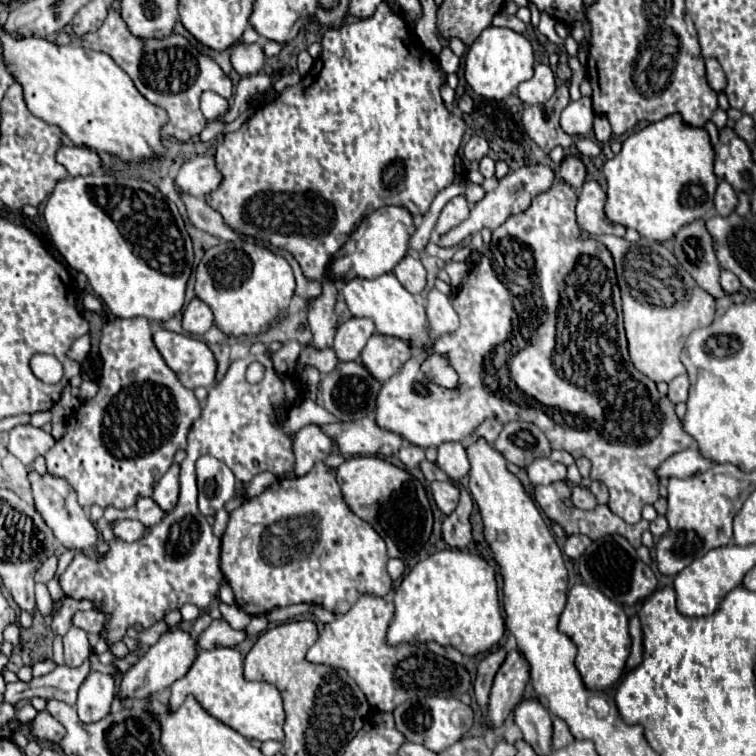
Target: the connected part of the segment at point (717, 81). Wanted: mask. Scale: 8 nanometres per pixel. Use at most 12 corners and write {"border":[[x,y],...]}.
{"border":[[715,58],[707,60],[707,82],[717,94],[725,88],[725,74]]}

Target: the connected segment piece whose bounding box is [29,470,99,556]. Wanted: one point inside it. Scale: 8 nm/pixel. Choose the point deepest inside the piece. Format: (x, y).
(54, 498)

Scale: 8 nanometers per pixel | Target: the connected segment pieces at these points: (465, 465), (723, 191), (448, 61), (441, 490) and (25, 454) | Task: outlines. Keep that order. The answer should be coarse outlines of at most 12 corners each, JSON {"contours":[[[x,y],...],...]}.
{"contours":[[[459,442],[439,446],[437,466],[453,480],[469,474]],[[721,180],[715,192],[715,210],[729,216],[737,206],[737,194]],[[443,46],[439,64],[445,74],[457,72],[459,58]],[[433,482],[431,494],[443,514],[459,502],[459,490],[449,482]],[[21,424],[9,430],[7,450],[25,466],[43,456],[55,438]]]}

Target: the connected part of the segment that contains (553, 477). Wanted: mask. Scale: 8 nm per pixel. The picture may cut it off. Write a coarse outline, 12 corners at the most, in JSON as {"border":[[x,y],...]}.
{"border":[[549,458],[527,466],[529,480],[553,484],[565,480],[567,468]]}

